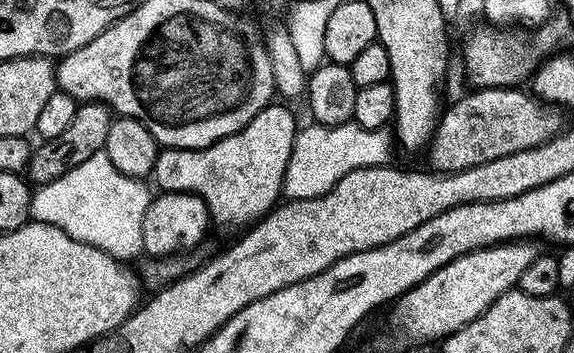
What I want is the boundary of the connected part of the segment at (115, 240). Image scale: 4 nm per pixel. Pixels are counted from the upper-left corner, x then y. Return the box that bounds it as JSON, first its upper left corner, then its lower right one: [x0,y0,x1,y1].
[30,151,153,260]

